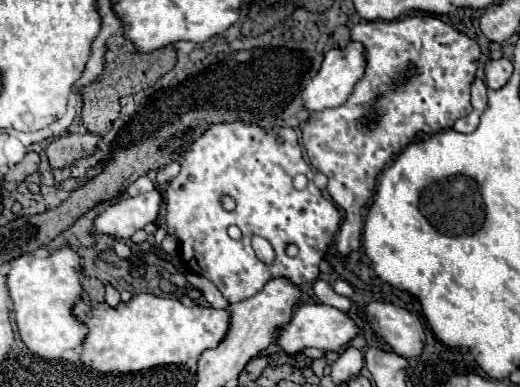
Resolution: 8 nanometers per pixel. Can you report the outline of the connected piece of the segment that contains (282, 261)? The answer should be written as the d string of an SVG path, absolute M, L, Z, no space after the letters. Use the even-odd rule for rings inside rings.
M242 123L212 125L182 155L182 171L178 177L172 179L166 195L166 223L180 241L180 251L188 269L192 273L210 279L220 289L220 293L228 303L238 303L256 295L264 287L264 283L274 277L288 277L296 285L314 283L314 279L318 279L320 275L318 269L320 261L328 245L332 243L340 221L342 221L342 213L336 209L332 201L324 199L320 189L314 185L314 173L302 159L302 151L294 129L280 129L278 135L272 135L256 125L242 125ZM298 173L308 177L308 185L304 191L296 191L292 187L292 179ZM226 195L236 201L234 211L226 211L222 207L222 197ZM230 225L240 227L242 241L234 241L228 237ZM254 235L266 237L274 247L276 259L272 265L264 265L256 257L250 245ZM286 243L296 243L300 253L296 257L288 257L284 253Z

